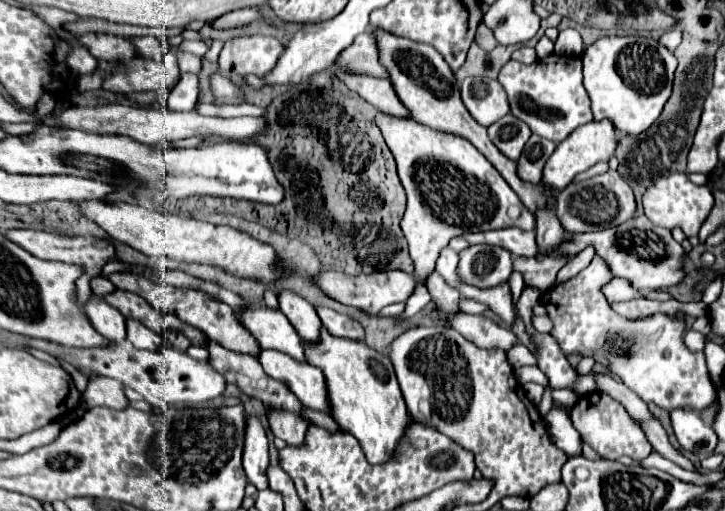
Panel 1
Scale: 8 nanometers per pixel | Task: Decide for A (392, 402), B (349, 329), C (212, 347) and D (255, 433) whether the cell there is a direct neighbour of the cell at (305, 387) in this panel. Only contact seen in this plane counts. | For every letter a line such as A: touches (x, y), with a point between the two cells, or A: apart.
A: touches (324, 381)
B: apart
C: touches (279, 381)
D: apart

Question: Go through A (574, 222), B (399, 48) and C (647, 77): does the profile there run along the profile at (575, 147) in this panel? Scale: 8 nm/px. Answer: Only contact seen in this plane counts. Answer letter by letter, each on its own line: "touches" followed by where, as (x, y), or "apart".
A: touches (565, 187)
B: touches (549, 189)
C: touches (611, 122)

